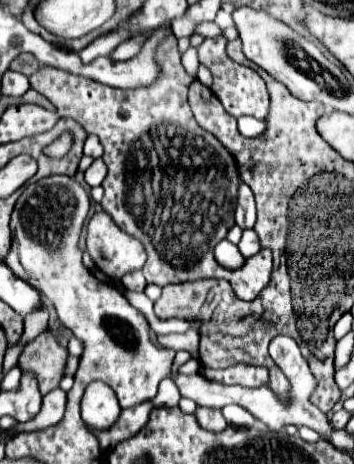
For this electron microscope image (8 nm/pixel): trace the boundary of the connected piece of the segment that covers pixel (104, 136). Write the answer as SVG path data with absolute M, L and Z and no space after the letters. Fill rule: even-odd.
M169 35L165 41L159 43L163 47L165 59L159 59L159 77L139 89L115 89L107 87L103 83L85 79L85 77L71 77L69 73L63 73L53 67L41 67L37 73L29 77L31 89L47 97L61 117L71 117L77 123L83 125L87 133L95 133L101 139L101 145L105 149L103 159L109 167L109 173L103 181L105 197L101 201L101 207L113 217L113 221L127 231L129 235L137 237L145 249L147 249L147 263L121 277L121 283L125 289L131 291L143 291L149 283L155 283L159 287L165 287L169 283L183 283L183 281L195 281L205 277L221 277L227 279L237 293L237 297L251 301L255 299L261 289L269 283L269 277L273 271L272 252L263 249L255 257L246 259L245 265L239 269L223 269L215 257L213 249L215 245L225 239L227 231L235 225L233 213L237 203L237 189L241 183L237 163L233 155L221 145L221 141L203 131L197 121L193 119L193 113L187 105L187 89L191 85L191 75L185 73L181 65L181 53L177 47L177 37ZM171 223L171 235L165 235L165 227Z

